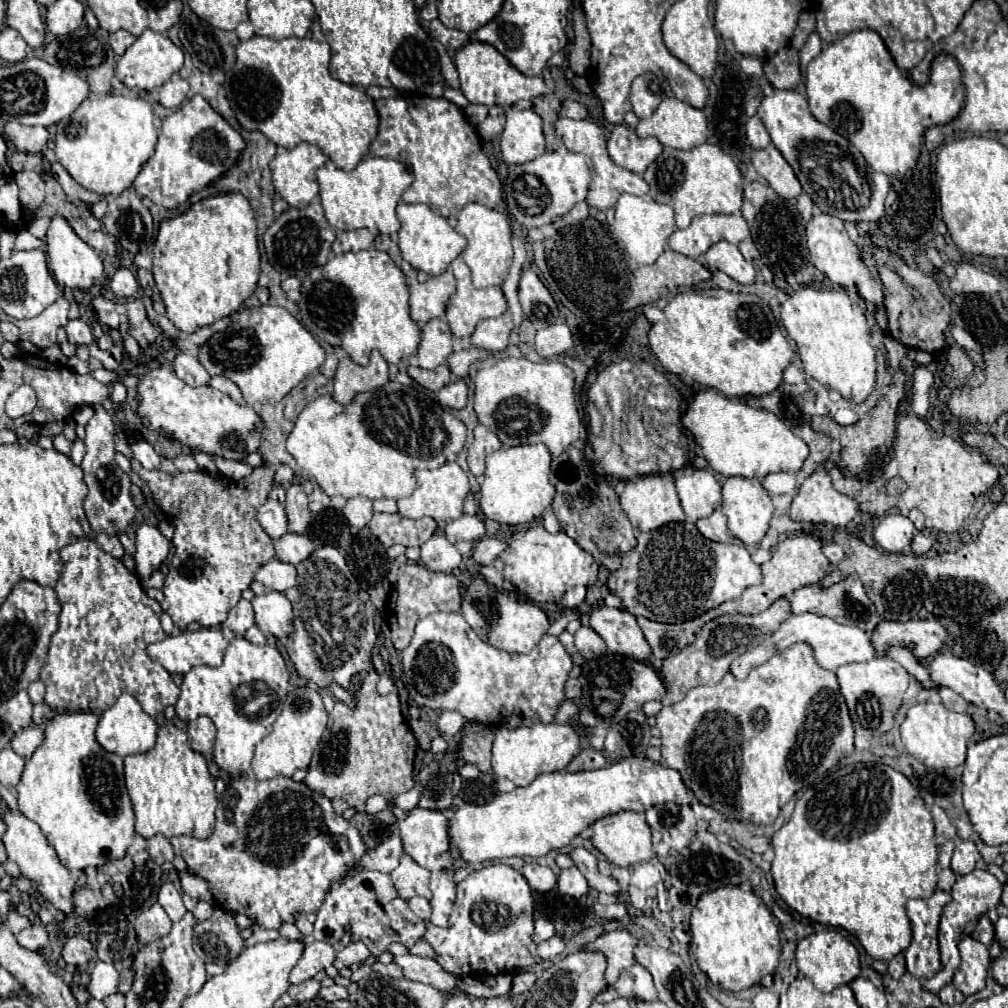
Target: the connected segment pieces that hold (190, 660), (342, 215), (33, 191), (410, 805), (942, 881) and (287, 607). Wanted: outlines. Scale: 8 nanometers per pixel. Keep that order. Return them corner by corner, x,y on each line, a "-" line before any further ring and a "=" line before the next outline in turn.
201,628
195,632
179,632
163,642
147,646
153,662
159,662
169,674
187,674
193,666
219,666
227,648
219,628
=
363,158
359,166
345,172
335,166
323,166
317,170
317,182
321,188
321,206
327,222
337,230
367,228
373,234
397,234
401,224
395,216
395,208
401,202
403,192
413,184
413,174
405,164
389,158
=
12,173
19,187
19,201
23,208
37,208
43,204
45,185
39,174
=
417,780
417,784
415,784
409,792
405,792
405,794
401,794
401,796
395,796
395,804
397,804
399,808
403,808
403,810
413,810
413,808
419,804
421,794
423,794
423,788
421,788
421,782
=
943,868
943,870
939,870
939,882
937,882
937,888
949,892
951,886
955,884
955,878
957,878
957,876
955,876
955,872
953,872
951,868
=
269,592
263,596
255,596
253,600
255,620
263,624
267,632
275,638
287,638
293,632
293,610
291,602
281,592

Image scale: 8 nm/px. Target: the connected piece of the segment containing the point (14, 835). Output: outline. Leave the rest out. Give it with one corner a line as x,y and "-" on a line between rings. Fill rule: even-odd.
3,808
3,820
7,824
7,830
3,834
3,844
5,844
5,850
9,854
9,860
17,862
17,866
21,868
21,874
37,884
37,890
41,892
41,896
49,904
53,904
59,912
63,912
67,916
73,914
75,912
75,888
77,888
77,882
71,876
71,872
59,862
59,858
55,854
55,848
47,842
47,838
37,828
37,824
33,824
21,812
11,812
11,810

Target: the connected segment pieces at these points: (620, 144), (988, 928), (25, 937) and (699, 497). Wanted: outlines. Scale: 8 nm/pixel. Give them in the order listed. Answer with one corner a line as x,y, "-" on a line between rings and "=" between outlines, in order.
617,124
613,128
611,138
607,140
607,148
609,148
611,160
617,166
627,168
635,174
643,174
647,166
663,152
663,146
657,138
651,136
641,140
635,134
635,130
625,124
=
987,916
979,918
979,924
977,924
975,932
973,932
973,938
983,942
985,946
991,946
991,942
993,942
993,924
991,924
991,920
=
31,926
25,928
17,934
17,942
25,948
25,950
41,950
49,944
49,932
45,930
45,926
=
682,468
673,474
679,500
689,522
697,522
721,506
721,484
711,470

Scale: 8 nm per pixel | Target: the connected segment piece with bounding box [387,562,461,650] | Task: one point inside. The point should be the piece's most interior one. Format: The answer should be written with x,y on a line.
418,591

